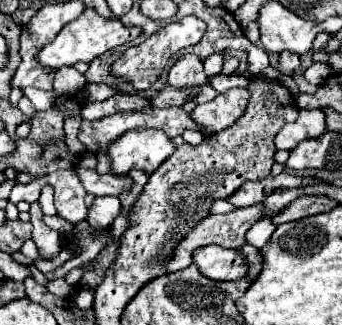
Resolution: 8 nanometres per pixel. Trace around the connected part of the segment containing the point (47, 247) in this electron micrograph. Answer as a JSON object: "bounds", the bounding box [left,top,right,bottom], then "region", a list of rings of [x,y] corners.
{"bounds":[30,203,60,257],"region":[[[32,203],[32,207],[30,207],[30,221],[32,221],[32,225],[34,225],[34,231],[32,231],[32,239],[34,239],[34,243],[36,243],[36,247],[40,249],[40,253],[42,253],[42,257],[54,257],[54,255],[58,255],[60,253],[60,235],[58,235],[58,231],[54,231],[54,229],[50,229],[44,221],[42,221],[42,209],[40,209],[40,205],[38,203]]]}

